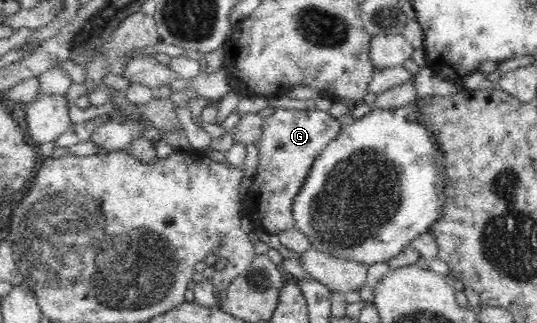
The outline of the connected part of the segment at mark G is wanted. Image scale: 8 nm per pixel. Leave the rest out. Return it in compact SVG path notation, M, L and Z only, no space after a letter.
M313 106L305 111L276 109L271 117L264 119L262 139L257 143L259 163L251 187L258 191L256 213L267 232L279 235L295 228L292 201L315 159L339 136L342 127L342 123L332 118L328 111L318 111Z

